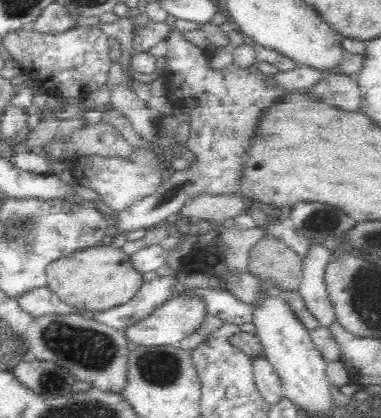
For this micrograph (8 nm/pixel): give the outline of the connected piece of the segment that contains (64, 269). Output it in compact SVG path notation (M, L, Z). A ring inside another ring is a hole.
M92 246L52 262L46 270L48 287L68 306L92 315L130 302L144 284L144 273L134 267L123 247Z

